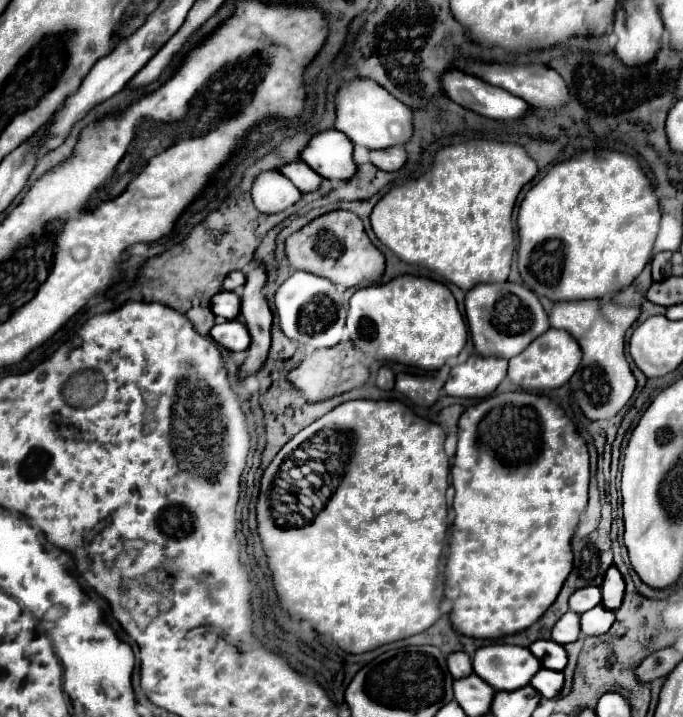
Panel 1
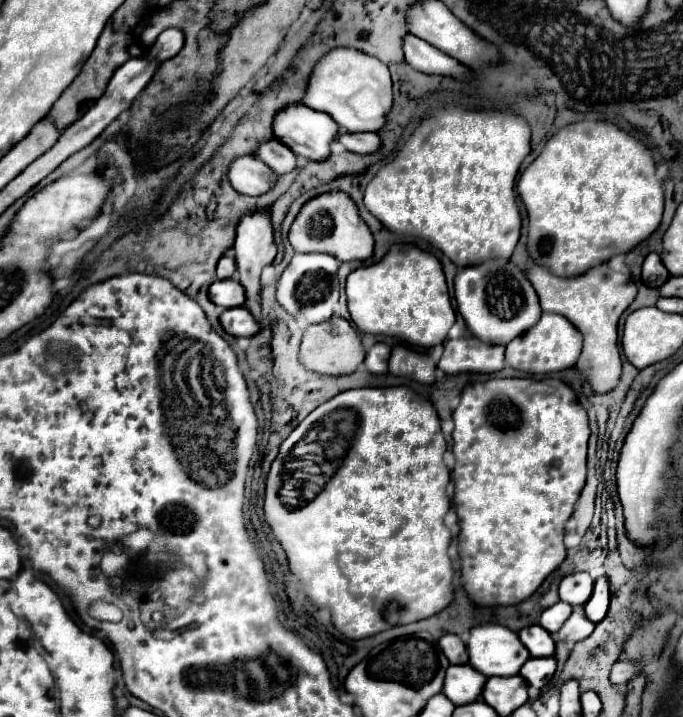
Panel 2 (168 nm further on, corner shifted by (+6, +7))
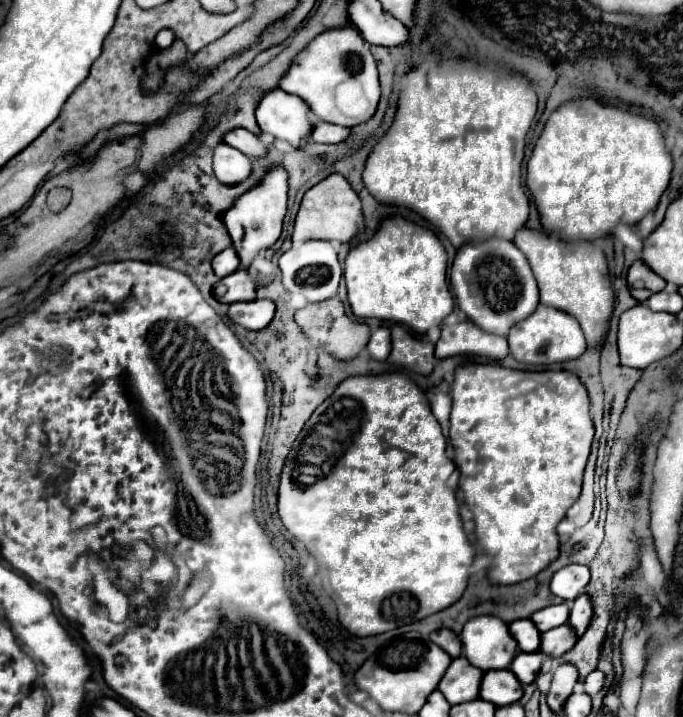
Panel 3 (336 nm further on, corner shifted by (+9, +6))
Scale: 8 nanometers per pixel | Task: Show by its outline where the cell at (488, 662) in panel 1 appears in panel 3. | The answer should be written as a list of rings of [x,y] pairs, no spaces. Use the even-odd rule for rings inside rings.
[[[474,616],[464,624],[464,630],[460,634],[464,656],[472,662],[472,666],[480,668],[482,672],[488,670],[504,670],[512,664],[512,658],[520,652],[516,646],[516,640],[508,634],[508,626],[496,618],[496,616]]]

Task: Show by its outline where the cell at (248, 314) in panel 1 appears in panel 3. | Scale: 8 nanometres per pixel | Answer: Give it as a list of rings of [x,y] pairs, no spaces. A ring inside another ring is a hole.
[[[274,164],[268,170],[268,174],[264,174],[262,180],[256,186],[252,186],[248,192],[244,192],[234,202],[234,206],[226,212],[224,224],[230,232],[232,246],[242,260],[242,268],[248,268],[252,258],[260,250],[270,248],[278,240],[282,232],[282,220],[286,214],[286,206],[288,206],[288,172],[284,170],[282,164]]]

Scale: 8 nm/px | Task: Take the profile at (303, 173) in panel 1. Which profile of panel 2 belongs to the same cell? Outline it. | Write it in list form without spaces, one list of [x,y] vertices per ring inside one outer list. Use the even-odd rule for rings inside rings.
[[[267,141],[259,147],[257,153],[259,159],[263,159],[263,163],[267,163],[277,175],[285,175],[291,173],[297,167],[297,157],[295,153],[291,153],[291,149],[287,149],[281,141]]]

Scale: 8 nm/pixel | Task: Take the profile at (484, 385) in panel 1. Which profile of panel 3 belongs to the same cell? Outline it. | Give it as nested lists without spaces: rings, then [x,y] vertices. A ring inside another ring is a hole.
[[[462,320],[454,326],[442,326],[440,340],[436,342],[436,358],[448,358],[456,354],[504,358],[508,354],[508,342],[504,336],[488,334],[474,322]]]

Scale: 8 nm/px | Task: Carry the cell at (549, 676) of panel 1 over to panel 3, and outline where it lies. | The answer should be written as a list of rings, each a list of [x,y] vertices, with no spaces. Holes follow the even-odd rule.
[[[520,652],[512,664],[510,664],[510,670],[516,674],[516,678],[522,682],[522,684],[532,684],[534,678],[538,676],[540,672],[540,666],[542,666],[542,660],[544,660],[544,654],[540,652]]]

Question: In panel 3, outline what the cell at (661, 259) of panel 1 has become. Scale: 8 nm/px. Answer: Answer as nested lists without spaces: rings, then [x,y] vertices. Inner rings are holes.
[[[636,260],[636,262],[630,266],[630,270],[628,270],[628,288],[632,290],[630,294],[632,294],[638,302],[648,300],[652,294],[664,290],[664,286],[666,286],[666,282],[664,282],[658,274],[650,272],[650,268],[648,268],[644,262]]]

